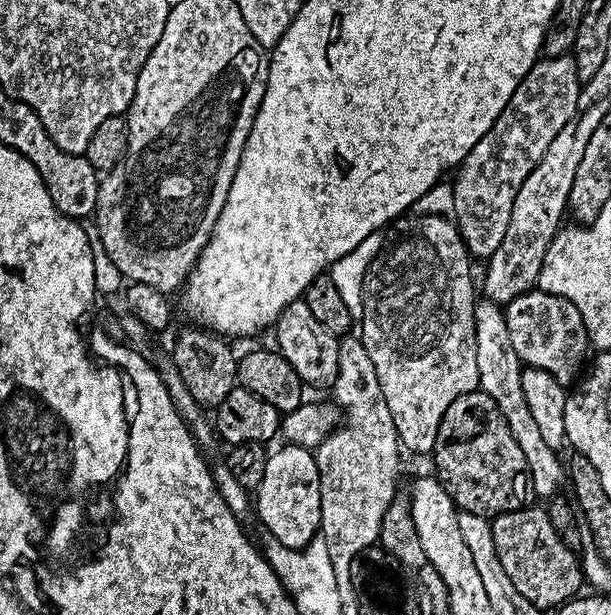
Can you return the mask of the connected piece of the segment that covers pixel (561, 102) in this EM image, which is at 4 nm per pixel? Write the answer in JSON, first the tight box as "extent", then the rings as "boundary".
{"extent":[452,56,582,259],"boundary":[[[571,56],[537,59],[522,83],[518,83],[514,95],[510,95],[510,103],[506,103],[502,115],[498,115],[494,127],[474,143],[470,155],[460,162],[460,178],[452,185],[454,220],[473,258],[487,259],[498,251],[506,227],[510,227],[510,211],[514,211],[518,187],[526,183],[526,175],[530,175],[542,155],[546,155],[546,147],[554,143],[554,135],[576,116],[582,104],[581,88]]]}

